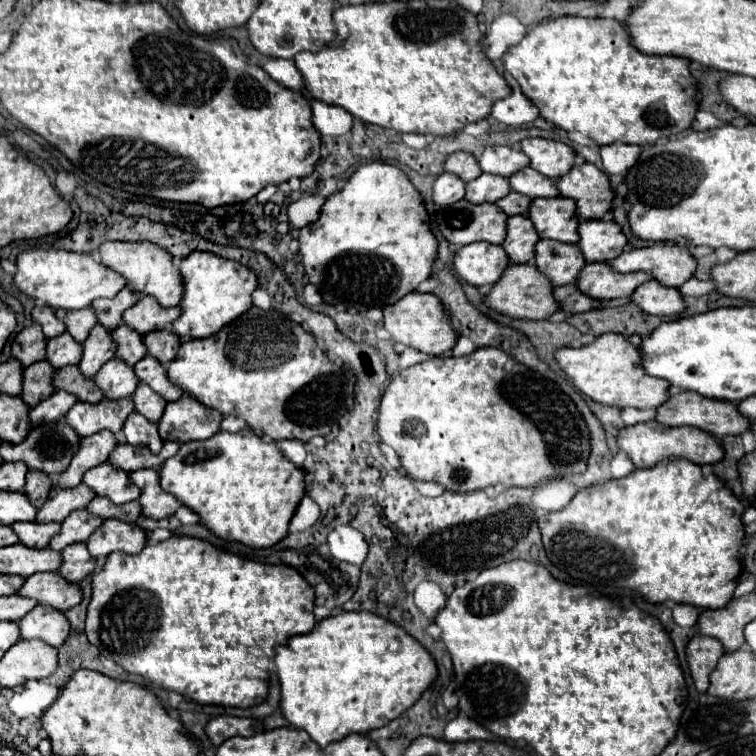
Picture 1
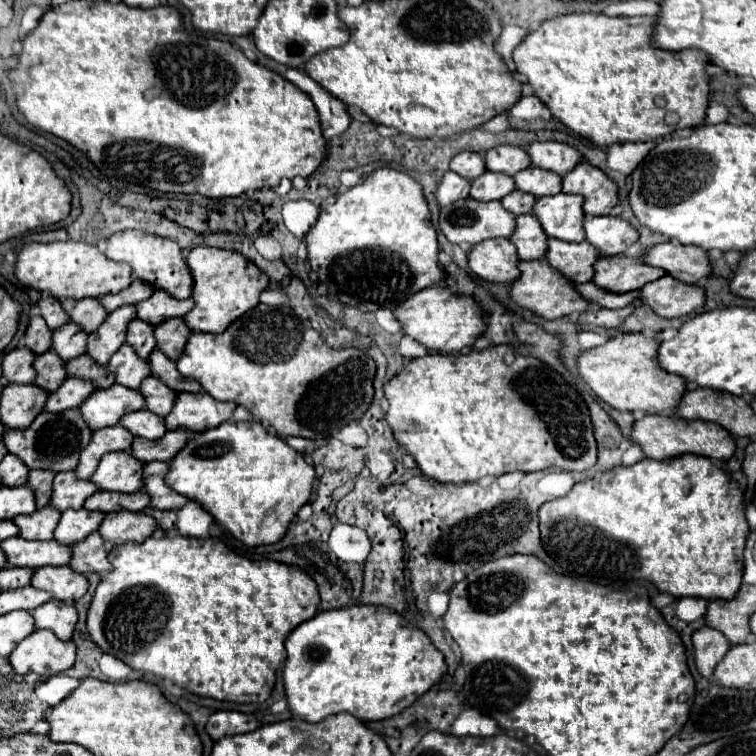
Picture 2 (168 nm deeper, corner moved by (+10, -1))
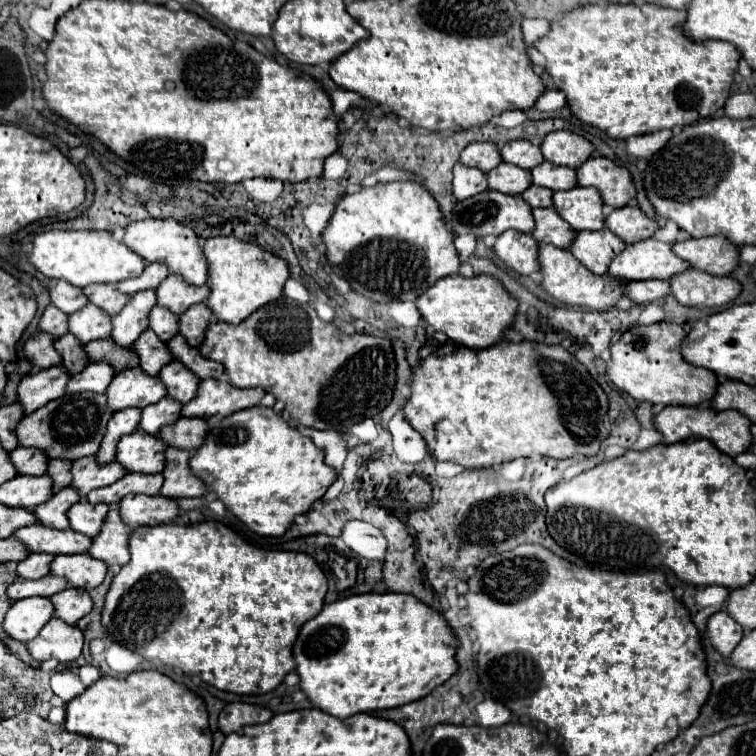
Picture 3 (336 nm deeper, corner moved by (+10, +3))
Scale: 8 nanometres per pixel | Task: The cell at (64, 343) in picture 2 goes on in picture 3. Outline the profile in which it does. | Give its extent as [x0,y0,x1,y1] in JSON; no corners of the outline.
[68,303,112,345]

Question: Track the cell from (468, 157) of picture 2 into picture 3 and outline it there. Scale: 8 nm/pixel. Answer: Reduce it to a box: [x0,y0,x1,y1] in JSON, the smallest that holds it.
[460,141,502,173]

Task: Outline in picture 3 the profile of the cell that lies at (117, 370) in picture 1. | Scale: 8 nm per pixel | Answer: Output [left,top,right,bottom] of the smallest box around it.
[132,329,172,377]

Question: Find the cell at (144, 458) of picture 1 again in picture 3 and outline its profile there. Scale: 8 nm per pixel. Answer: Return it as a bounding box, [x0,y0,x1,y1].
[158,417,208,451]

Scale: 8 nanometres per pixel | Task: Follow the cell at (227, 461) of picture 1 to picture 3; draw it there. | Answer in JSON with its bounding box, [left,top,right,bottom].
[190,407,336,537]

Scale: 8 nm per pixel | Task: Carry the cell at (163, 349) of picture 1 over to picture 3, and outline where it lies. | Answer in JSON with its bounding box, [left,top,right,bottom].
[178,303,212,347]

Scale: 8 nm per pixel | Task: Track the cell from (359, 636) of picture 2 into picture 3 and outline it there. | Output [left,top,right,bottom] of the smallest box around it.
[292,593,458,719]

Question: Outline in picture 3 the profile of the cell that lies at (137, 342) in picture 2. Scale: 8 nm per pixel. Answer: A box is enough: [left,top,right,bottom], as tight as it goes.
[148,307,178,343]

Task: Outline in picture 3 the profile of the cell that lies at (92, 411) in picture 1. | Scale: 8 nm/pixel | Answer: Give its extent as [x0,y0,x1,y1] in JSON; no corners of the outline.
[106,369,164,411]

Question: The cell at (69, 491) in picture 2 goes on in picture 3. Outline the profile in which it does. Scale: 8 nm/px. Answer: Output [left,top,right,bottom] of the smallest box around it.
[72,457,124,497]

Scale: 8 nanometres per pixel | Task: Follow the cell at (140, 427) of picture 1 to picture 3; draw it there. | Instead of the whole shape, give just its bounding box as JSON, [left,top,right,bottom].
[140,397,180,435]

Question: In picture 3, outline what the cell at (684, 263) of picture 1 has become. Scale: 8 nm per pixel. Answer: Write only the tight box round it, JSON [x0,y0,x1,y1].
[672,237,738,275]

